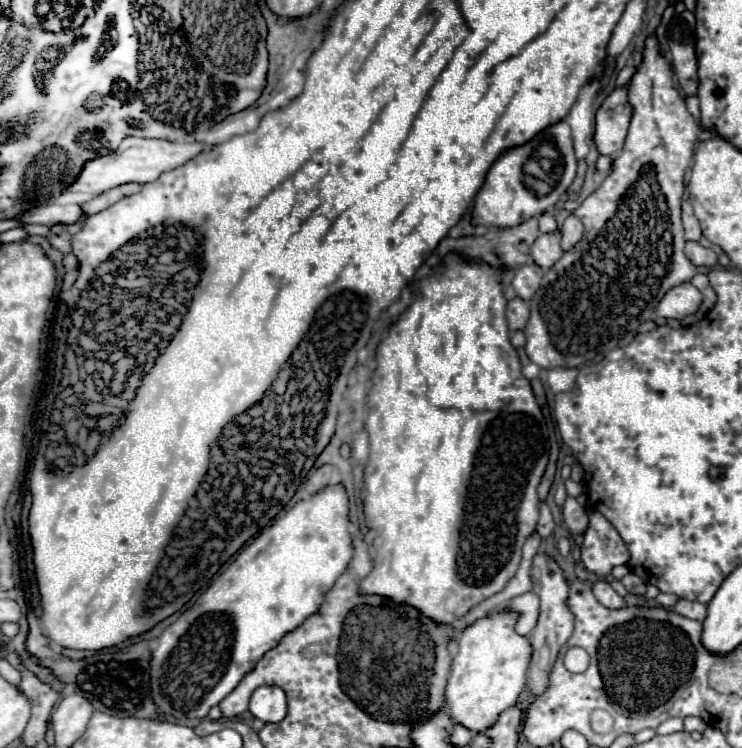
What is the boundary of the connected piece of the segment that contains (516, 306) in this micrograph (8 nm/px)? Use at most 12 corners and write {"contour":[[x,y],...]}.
{"contour":[[521,298],[509,300],[507,324],[511,332],[523,330],[529,306]]}

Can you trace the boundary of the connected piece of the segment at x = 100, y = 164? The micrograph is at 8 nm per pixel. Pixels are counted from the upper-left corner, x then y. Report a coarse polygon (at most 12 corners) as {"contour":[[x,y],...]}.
{"contour":[[125,138],[87,162],[67,192],[97,196],[147,184],[201,152],[203,142]]}

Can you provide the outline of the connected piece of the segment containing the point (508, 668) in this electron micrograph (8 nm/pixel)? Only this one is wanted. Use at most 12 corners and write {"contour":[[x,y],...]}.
{"contour":[[517,614],[459,636],[451,720],[491,728],[525,688],[531,646]]}

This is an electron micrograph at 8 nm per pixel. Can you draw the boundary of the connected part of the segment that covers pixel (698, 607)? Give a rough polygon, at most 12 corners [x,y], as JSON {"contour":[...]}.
{"contour":[[679,600],[673,610],[685,618],[703,622],[705,604]]}

